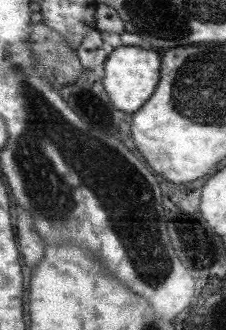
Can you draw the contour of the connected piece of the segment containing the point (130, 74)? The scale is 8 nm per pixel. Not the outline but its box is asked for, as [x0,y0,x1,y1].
[101,46,162,113]

